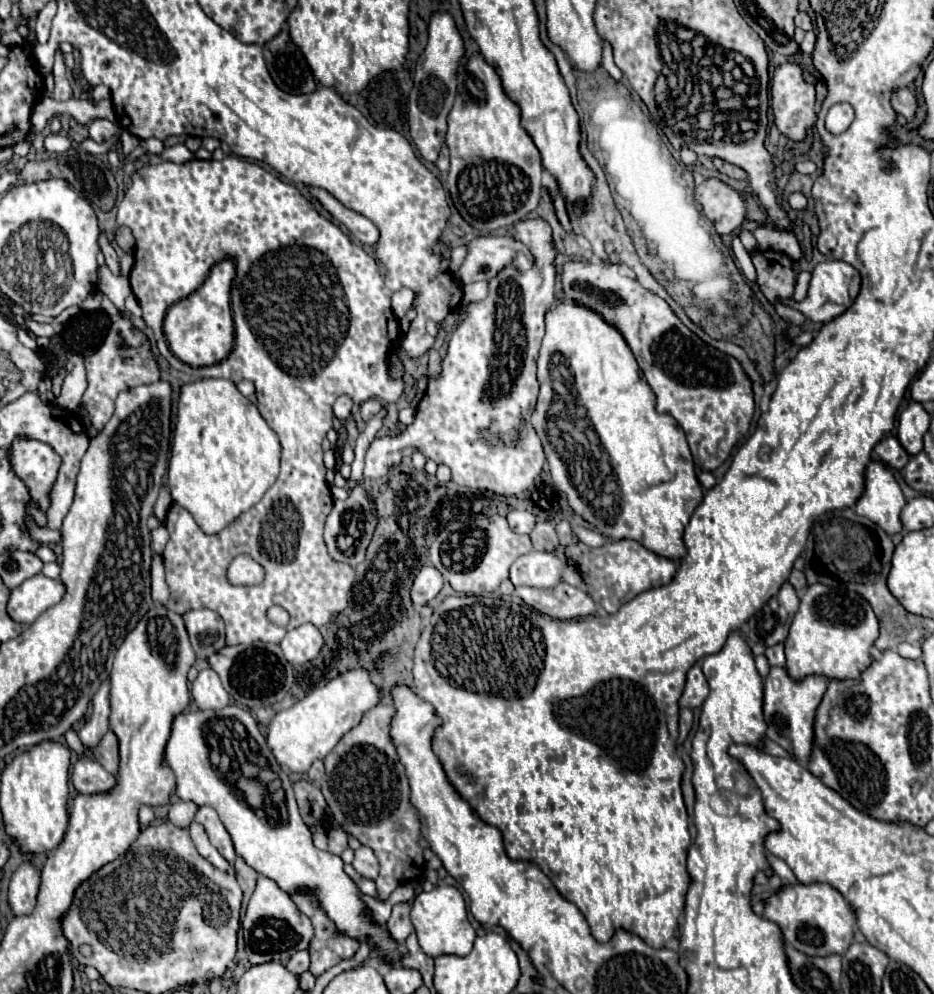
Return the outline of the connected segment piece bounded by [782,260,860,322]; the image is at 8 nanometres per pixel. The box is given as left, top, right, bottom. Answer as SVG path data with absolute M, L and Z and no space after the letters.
M826 260L826 262L820 262L812 270L810 288L808 288L808 294L806 294L806 298L802 302L785 299L782 300L782 303L800 310L812 322L830 322L830 320L834 320L836 316L840 316L842 312L848 310L848 306L858 296L858 290L860 290L860 272L854 266L850 266L850 264L842 262L842 260Z

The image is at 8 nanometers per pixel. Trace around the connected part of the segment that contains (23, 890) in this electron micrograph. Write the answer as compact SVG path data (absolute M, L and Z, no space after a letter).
M24 862L12 874L10 884L8 884L8 904L14 912L14 916L30 914L34 910L38 884L40 884L40 874L30 862Z

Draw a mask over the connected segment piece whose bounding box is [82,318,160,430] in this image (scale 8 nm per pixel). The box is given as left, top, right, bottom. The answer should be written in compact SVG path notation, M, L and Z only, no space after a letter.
M126 318L116 320L110 326L110 332L104 340L104 344L86 358L86 374L88 374L88 388L82 396L82 402L86 404L86 410L92 418L92 424L102 430L106 422L110 420L114 412L114 400L122 390L140 386L140 384L152 384L160 380L158 364L150 358L150 342L142 332L132 330L132 322Z

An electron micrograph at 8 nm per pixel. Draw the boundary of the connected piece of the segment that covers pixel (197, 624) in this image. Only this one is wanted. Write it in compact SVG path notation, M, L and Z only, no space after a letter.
M188 610L184 614L192 648L200 660L220 652L226 646L226 628L212 610Z

